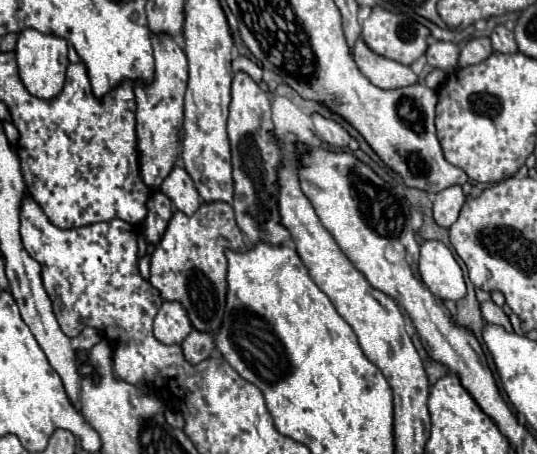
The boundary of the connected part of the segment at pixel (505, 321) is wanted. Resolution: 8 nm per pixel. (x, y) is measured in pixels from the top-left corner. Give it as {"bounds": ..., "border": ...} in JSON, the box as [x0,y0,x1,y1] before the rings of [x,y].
{"bounds":[480,301,514,331],"border":[[[494,301],[482,303],[480,309],[482,309],[482,317],[484,317],[484,321],[486,321],[488,325],[500,325],[500,327],[506,329],[506,331],[514,331],[512,325],[510,325],[510,319],[504,315],[504,311],[502,311]]]}

